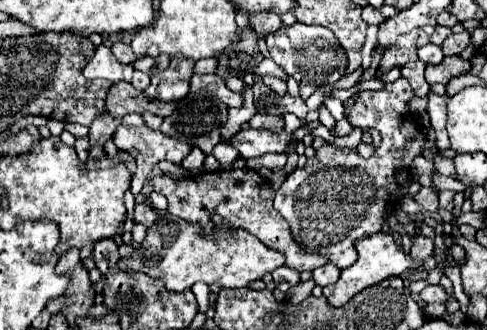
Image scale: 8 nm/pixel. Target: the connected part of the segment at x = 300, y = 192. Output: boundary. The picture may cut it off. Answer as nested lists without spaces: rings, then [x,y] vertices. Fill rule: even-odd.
[[[395,80],[395,82],[385,82],[385,86],[383,86],[383,90],[379,90],[379,92],[361,92],[361,94],[357,94],[357,100],[355,100],[355,104],[351,106],[351,108],[345,108],[343,110],[343,114],[345,114],[345,118],[349,120],[349,124],[353,126],[353,128],[362,128],[362,129],[370,129],[375,128],[379,131],[382,136],[381,144],[379,144],[379,148],[375,148],[375,152],[373,152],[373,156],[371,158],[361,158],[353,148],[337,148],[337,146],[333,146],[333,144],[325,144],[325,146],[321,146],[321,148],[317,148],[317,152],[315,152],[315,156],[313,158],[309,158],[307,160],[307,164],[303,166],[303,168],[297,168],[295,172],[291,172],[287,178],[285,178],[285,182],[279,186],[279,190],[275,192],[275,200],[273,200],[273,206],[275,206],[275,210],[279,210],[279,214],[289,222],[289,226],[291,226],[291,232],[293,232],[293,238],[295,238],[295,242],[305,250],[305,252],[315,252],[315,254],[321,254],[321,256],[325,256],[329,262],[333,262],[335,266],[339,266],[341,270],[343,268],[347,268],[347,266],[351,266],[355,260],[357,260],[357,250],[355,250],[355,240],[357,238],[363,238],[363,236],[371,236],[373,232],[379,232],[381,230],[381,226],[383,226],[383,214],[385,214],[385,208],[389,210],[391,206],[393,206],[393,202],[397,204],[399,200],[401,200],[401,196],[403,196],[403,190],[401,190],[401,186],[397,184],[397,172],[407,172],[409,168],[411,168],[411,162],[413,162],[413,158],[415,156],[419,156],[421,154],[421,150],[423,150],[423,144],[425,144],[425,132],[423,132],[423,126],[419,124],[419,120],[417,120],[417,124],[415,124],[415,120],[411,118],[411,112],[409,112],[409,100],[413,98],[415,94],[413,94],[413,90],[411,90],[411,86],[409,86],[409,82],[407,80]]]

